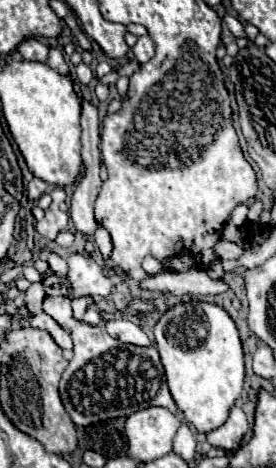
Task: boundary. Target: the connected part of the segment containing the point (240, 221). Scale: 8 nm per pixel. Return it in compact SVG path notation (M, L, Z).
M240 204L232 211L227 224L233 224L238 227L242 227L248 214L248 207L244 204Z

